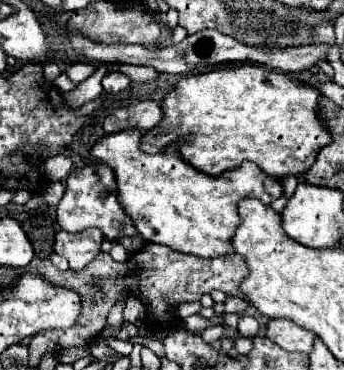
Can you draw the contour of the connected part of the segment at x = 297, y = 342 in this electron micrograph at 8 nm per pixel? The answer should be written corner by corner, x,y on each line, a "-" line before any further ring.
272,319
268,323
266,335
282,349
302,351
302,353
310,353
314,339
316,339
316,335
312,335
312,331
304,331
304,327
292,323
290,319

